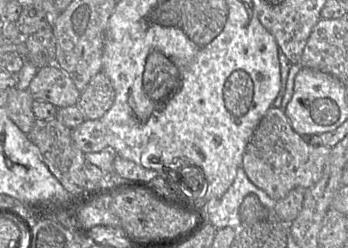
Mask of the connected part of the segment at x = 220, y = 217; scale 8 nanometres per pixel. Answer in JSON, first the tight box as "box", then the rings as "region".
{"box":[204,167,276,229],"region":[[[239,167],[228,190],[221,197],[212,198],[204,206],[204,224],[208,222],[216,229],[239,228],[242,225],[239,207],[248,194],[255,194],[264,207],[274,212],[276,201],[265,191],[256,187],[249,180],[244,169]]]}

